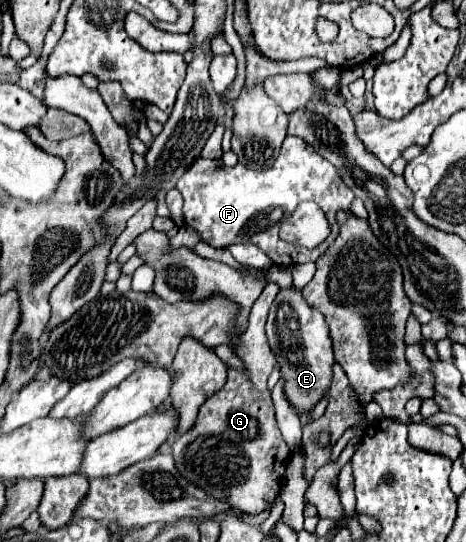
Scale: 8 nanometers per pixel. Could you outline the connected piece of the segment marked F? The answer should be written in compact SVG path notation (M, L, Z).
M293 135L285 137L281 155L269 171L253 171L241 163L227 167L221 159L199 157L177 181L177 189L183 195L185 225L195 229L203 243L215 249L225 249L235 243L253 243L275 265L317 261L319 255L325 253L323 245L299 249L297 245L279 239L281 221L295 211L299 201L315 201L331 225L331 235L337 237L335 213L339 209L347 211L355 197L353 191L345 187L339 171L327 159L317 155L309 143Z

